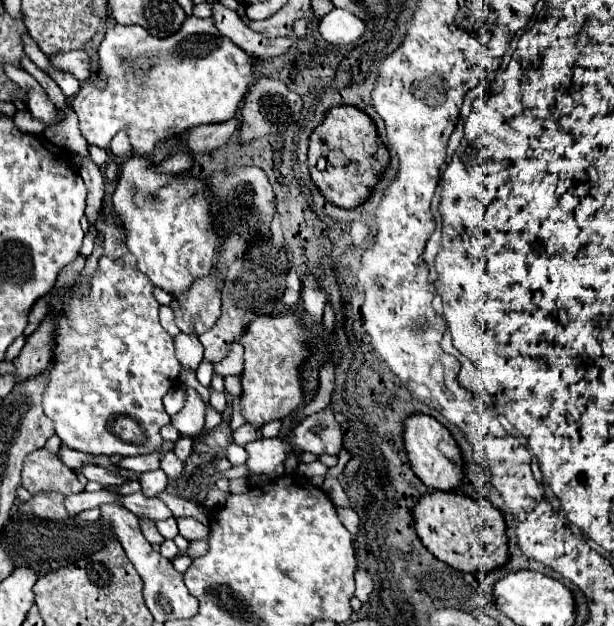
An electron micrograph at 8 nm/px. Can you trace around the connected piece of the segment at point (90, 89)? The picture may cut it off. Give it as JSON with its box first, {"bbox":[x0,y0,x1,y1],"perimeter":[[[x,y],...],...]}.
{"bbox":[71,16,255,154],"perimeter":[[[189,16],[179,32],[167,38],[153,38],[139,26],[119,26],[115,20],[107,20],[107,34],[99,48],[99,64],[99,70],[107,74],[105,90],[99,90],[95,82],[85,82],[79,94],[71,100],[71,108],[79,116],[79,130],[83,138],[99,148],[109,148],[111,138],[119,130],[127,130],[133,150],[137,154],[151,154],[159,140],[173,138],[181,130],[233,118],[249,84],[253,82],[255,58],[219,34],[213,20]]]}

